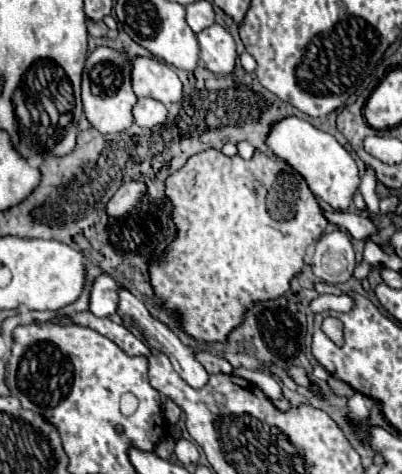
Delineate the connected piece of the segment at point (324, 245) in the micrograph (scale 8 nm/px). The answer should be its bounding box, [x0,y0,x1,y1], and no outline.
[311,229,355,283]

